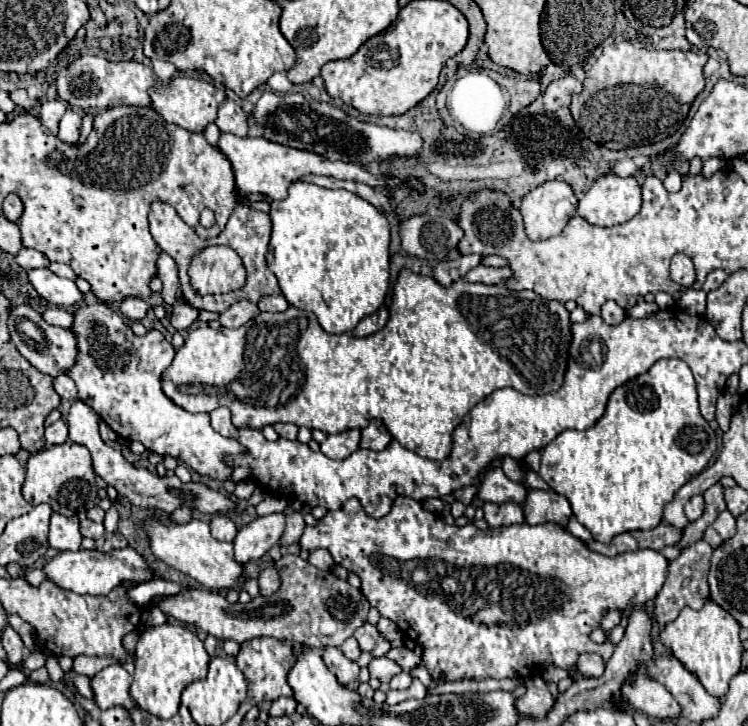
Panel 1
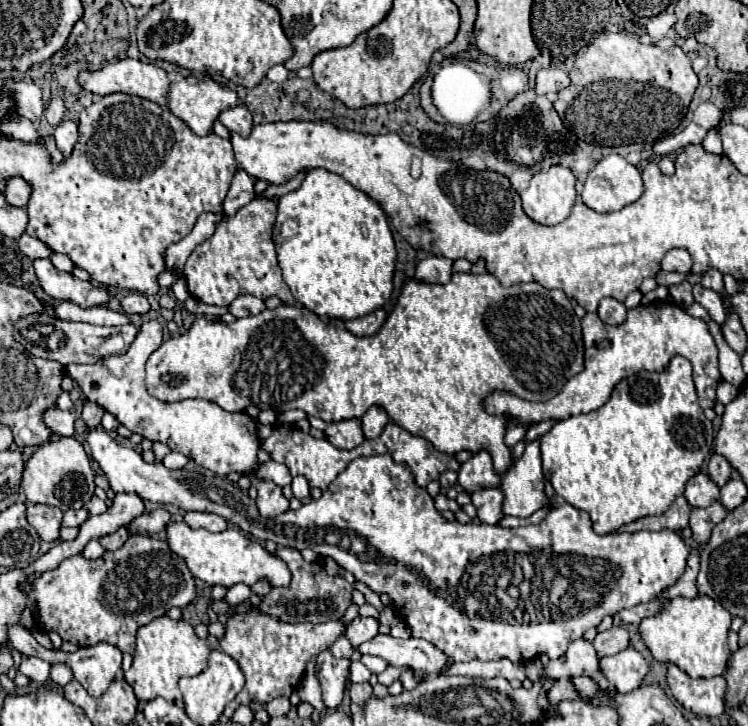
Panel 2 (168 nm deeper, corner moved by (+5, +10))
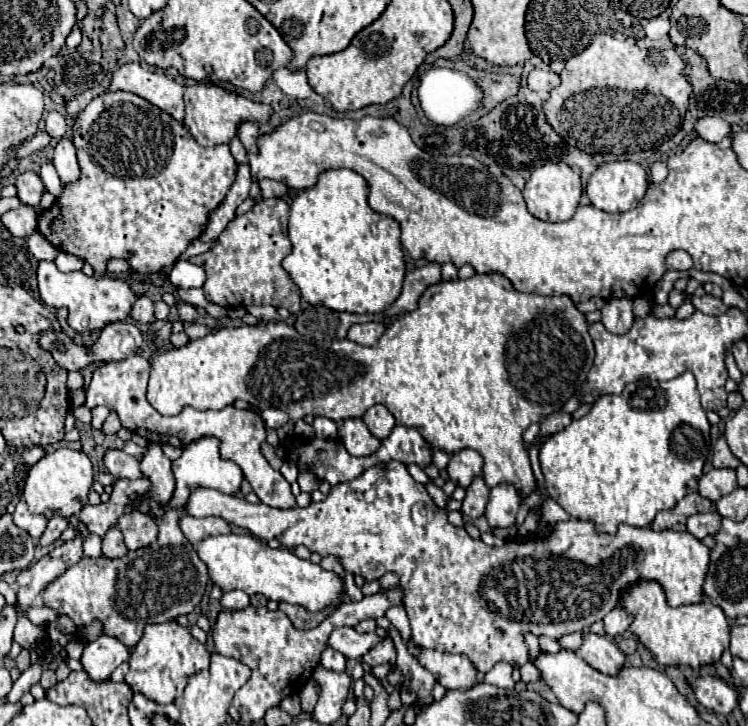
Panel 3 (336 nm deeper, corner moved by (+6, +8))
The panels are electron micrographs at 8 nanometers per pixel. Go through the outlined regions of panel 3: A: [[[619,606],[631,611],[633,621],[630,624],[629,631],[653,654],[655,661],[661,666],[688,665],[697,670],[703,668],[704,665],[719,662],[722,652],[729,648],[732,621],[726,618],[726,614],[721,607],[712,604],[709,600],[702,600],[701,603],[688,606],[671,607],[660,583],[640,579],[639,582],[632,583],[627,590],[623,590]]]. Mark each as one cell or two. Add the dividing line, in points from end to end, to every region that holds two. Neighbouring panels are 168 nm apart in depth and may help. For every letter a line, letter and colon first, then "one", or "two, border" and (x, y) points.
A: one

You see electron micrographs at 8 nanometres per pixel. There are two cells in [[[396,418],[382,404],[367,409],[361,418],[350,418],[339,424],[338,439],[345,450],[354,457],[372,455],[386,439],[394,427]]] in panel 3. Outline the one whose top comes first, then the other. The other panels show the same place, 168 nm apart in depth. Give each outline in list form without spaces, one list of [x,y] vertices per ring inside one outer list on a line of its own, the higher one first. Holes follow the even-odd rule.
[[[382,404],[373,405],[367,409],[361,419],[372,435],[381,440],[386,439],[397,424],[394,415]]]
[[[350,418],[339,424],[338,439],[345,450],[354,457],[372,455],[382,444],[382,440],[374,437],[361,418]]]

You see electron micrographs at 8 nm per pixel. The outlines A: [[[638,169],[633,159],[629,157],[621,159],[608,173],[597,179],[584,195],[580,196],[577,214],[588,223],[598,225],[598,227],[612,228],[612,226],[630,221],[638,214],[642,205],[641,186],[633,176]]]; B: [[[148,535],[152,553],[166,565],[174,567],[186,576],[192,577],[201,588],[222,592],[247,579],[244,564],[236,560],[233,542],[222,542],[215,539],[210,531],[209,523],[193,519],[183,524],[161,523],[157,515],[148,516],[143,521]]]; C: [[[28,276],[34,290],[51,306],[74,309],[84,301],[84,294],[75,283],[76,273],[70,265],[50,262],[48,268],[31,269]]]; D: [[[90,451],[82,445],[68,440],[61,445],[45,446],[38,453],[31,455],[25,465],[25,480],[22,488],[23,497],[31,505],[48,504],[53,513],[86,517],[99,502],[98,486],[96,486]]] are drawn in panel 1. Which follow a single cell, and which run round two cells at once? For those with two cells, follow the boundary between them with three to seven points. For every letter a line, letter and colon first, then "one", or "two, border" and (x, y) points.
A: two, border (606, 174), (620, 176), (633, 176)
B: one
C: two, border (46, 268), (49, 268), (59, 276), (70, 278), (74, 282)
D: one

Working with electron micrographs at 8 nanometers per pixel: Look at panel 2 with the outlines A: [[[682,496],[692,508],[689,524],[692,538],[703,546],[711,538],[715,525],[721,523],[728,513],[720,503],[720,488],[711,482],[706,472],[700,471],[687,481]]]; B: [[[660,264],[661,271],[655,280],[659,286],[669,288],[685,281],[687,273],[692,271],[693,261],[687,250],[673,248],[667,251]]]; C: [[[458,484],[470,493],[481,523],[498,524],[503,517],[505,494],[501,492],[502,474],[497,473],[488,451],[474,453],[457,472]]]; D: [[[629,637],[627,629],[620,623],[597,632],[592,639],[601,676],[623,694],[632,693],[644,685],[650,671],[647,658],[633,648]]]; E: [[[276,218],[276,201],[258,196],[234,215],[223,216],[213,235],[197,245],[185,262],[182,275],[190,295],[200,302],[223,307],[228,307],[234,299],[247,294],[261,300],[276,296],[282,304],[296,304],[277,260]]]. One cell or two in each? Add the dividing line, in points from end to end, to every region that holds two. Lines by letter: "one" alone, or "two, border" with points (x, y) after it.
A: two, border (719, 500), (715, 500), (704, 507), (692, 508)
B: two, border (661, 270), (684, 272), (686, 274)
C: two, border (499, 488), (480, 488), (470, 494)
D: two, border (630, 644), (614, 654), (599, 658)
E: one

